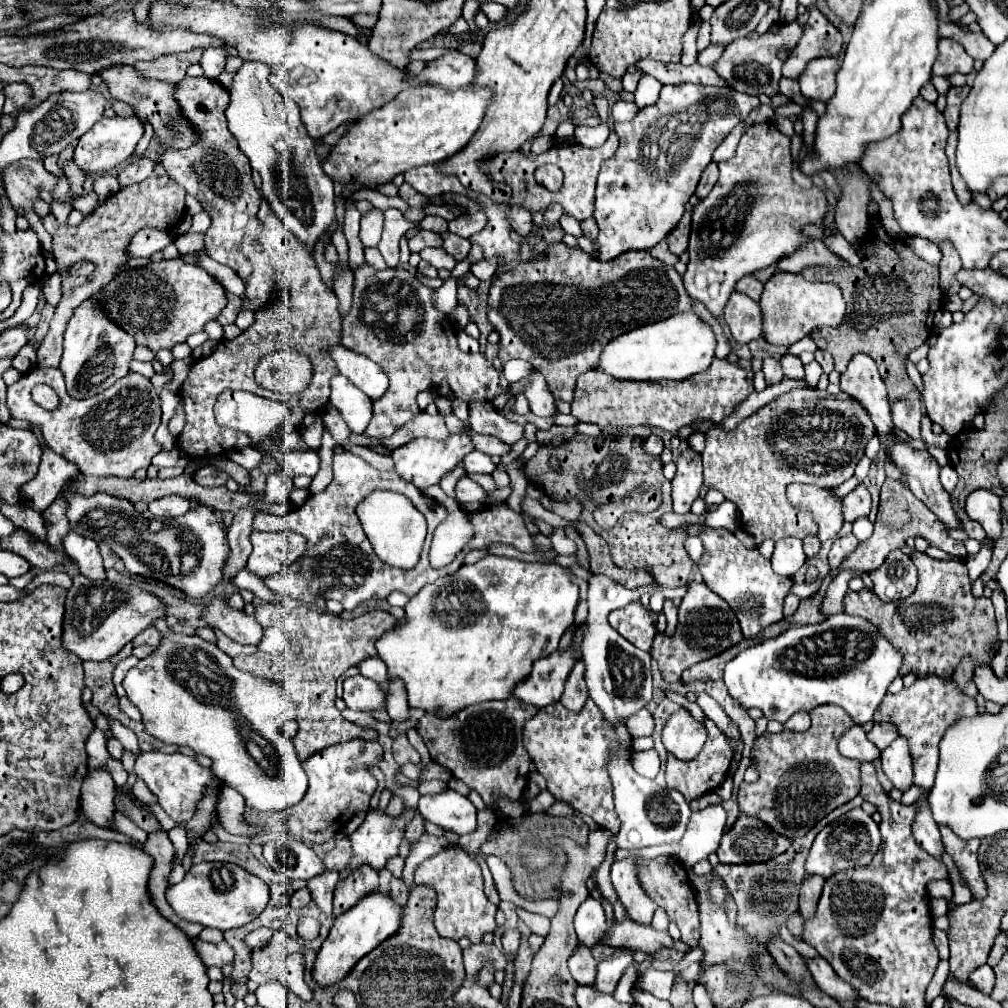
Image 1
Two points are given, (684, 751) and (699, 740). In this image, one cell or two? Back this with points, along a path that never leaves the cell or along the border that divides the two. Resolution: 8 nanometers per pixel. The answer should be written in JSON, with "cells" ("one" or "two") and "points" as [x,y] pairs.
{"cells":"one","points":[[690,742]]}

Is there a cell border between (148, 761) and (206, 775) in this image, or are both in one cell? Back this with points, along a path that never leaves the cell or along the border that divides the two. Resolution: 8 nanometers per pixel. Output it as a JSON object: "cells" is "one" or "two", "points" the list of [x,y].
{"cells":"one","points":[[188,765]]}

